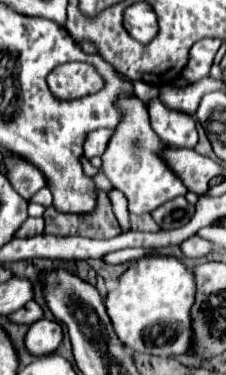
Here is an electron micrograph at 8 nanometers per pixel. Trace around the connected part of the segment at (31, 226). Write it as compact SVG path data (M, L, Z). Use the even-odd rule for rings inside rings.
M28 218L16 236L18 238L30 238L36 234L44 234L44 220L42 218Z

